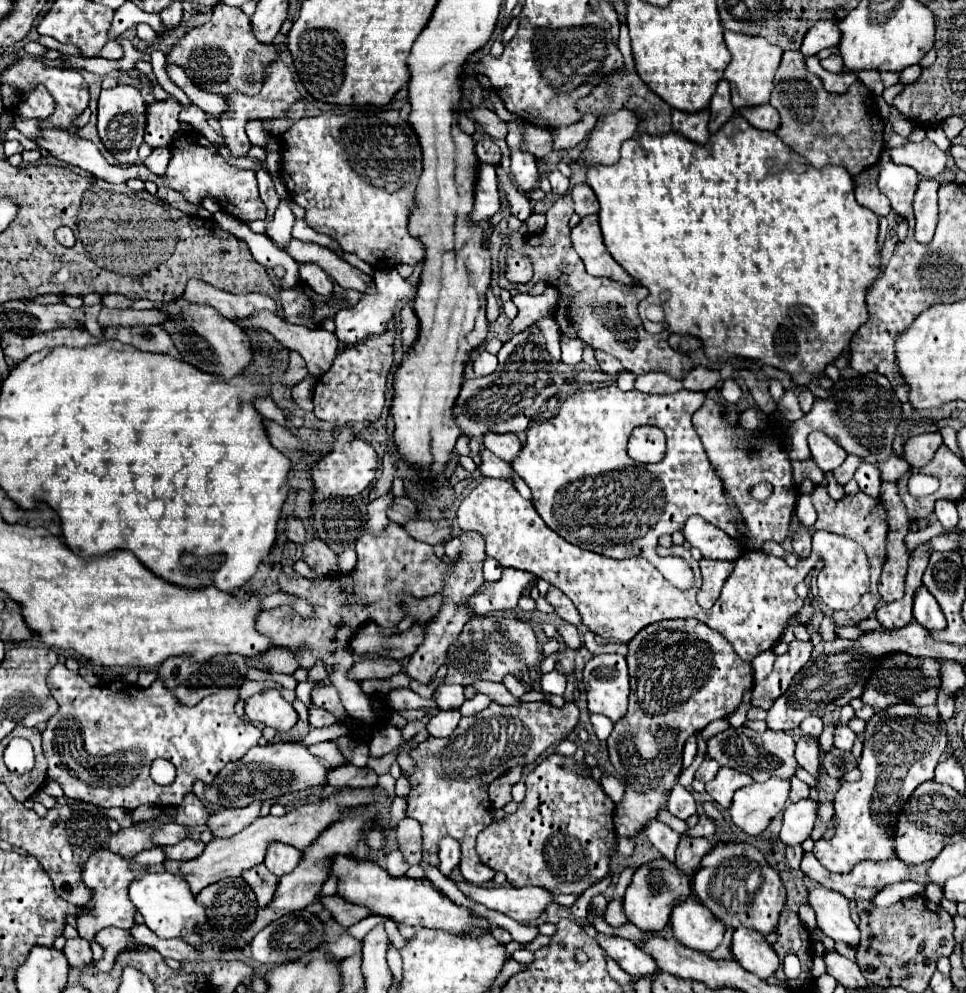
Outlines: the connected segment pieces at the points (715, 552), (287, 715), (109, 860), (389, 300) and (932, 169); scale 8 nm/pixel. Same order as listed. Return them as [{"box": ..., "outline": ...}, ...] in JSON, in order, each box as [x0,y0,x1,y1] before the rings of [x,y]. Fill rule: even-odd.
[{"box":[681,517,743,561],"outline":[[[689,517],[687,525],[681,531],[685,533],[687,543],[691,547],[697,547],[707,559],[735,561],[743,553],[741,545],[735,539],[699,517]]]},{"box":[245,689,297,731],"outline":[[[277,689],[261,691],[247,699],[245,713],[253,723],[263,723],[277,731],[289,731],[297,723],[297,713]]]},{"box":[77,849,147,941],"outline":[[[99,849],[95,851],[87,863],[83,865],[83,871],[81,871],[81,877],[83,877],[83,883],[91,889],[91,901],[85,905],[87,913],[81,913],[77,917],[77,931],[83,939],[87,941],[93,941],[93,937],[97,935],[97,931],[105,929],[105,927],[121,927],[121,929],[131,929],[135,925],[135,905],[131,905],[131,899],[127,895],[127,889],[129,885],[141,877],[147,867],[145,865],[139,865],[139,867],[131,867],[131,861],[133,857],[121,857],[109,849]]]},{"box":[335,269,415,345],"outline":[[[395,269],[393,271],[375,271],[373,279],[377,285],[377,293],[375,295],[361,295],[361,301],[355,307],[341,309],[335,317],[335,325],[337,325],[335,335],[339,341],[345,341],[347,345],[355,345],[373,333],[383,333],[383,329],[387,329],[389,319],[393,319],[393,315],[395,315],[397,303],[403,297],[415,293],[415,285],[401,279],[401,275]]]},{"box":[889,139,947,179],"outline":[[[925,139],[921,143],[907,141],[901,147],[893,147],[889,151],[889,157],[895,165],[913,167],[923,179],[937,177],[945,169],[945,163],[947,163],[947,153],[941,151],[929,139]]]}]

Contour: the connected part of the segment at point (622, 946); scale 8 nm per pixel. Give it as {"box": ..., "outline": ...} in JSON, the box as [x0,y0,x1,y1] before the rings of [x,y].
{"box":[585,925,657,977],"outline":[[[593,925],[585,927],[587,935],[595,937],[597,943],[605,949],[605,953],[631,977],[641,977],[641,975],[651,975],[657,971],[655,961],[643,953],[633,941],[629,939],[619,939],[619,937],[611,937],[611,935],[601,935],[595,931]]]}

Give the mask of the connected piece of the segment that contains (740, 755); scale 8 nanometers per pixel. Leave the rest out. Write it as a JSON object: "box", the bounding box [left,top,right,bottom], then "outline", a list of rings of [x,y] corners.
{"box":[707,727,799,781],"outline":[[[729,727],[727,731],[715,735],[711,741],[707,741],[707,755],[713,757],[719,765],[737,769],[741,773],[747,773],[753,777],[753,781],[767,781],[771,777],[789,779],[799,769],[799,763],[795,761],[795,741],[785,731],[771,731],[755,733],[747,727]]]}

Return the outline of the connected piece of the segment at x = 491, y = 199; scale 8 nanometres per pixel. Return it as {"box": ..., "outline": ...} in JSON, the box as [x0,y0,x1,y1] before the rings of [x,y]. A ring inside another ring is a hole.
{"box":[471,163,501,223],"outline":[[[481,163],[479,167],[479,181],[475,189],[475,209],[471,219],[481,223],[489,217],[493,217],[501,207],[501,195],[499,195],[499,185],[497,185],[497,173],[493,165]]]}

